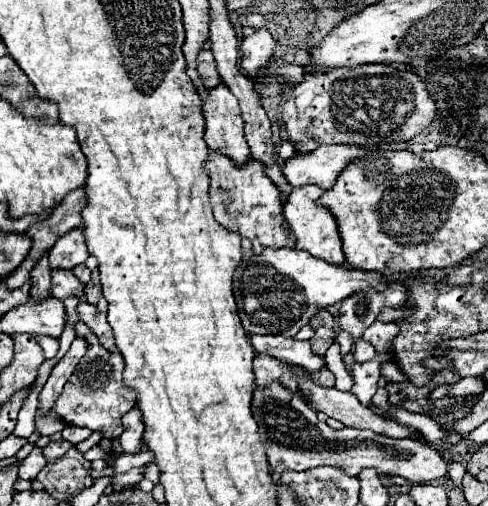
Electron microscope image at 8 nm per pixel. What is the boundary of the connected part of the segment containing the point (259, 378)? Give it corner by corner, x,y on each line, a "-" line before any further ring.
255,355
253,371
255,371
255,385
257,387
267,387
267,383
279,381
289,391
301,395
301,391
297,391
297,383
293,381
299,367
291,367
287,363
281,363
281,361
269,357
269,355

